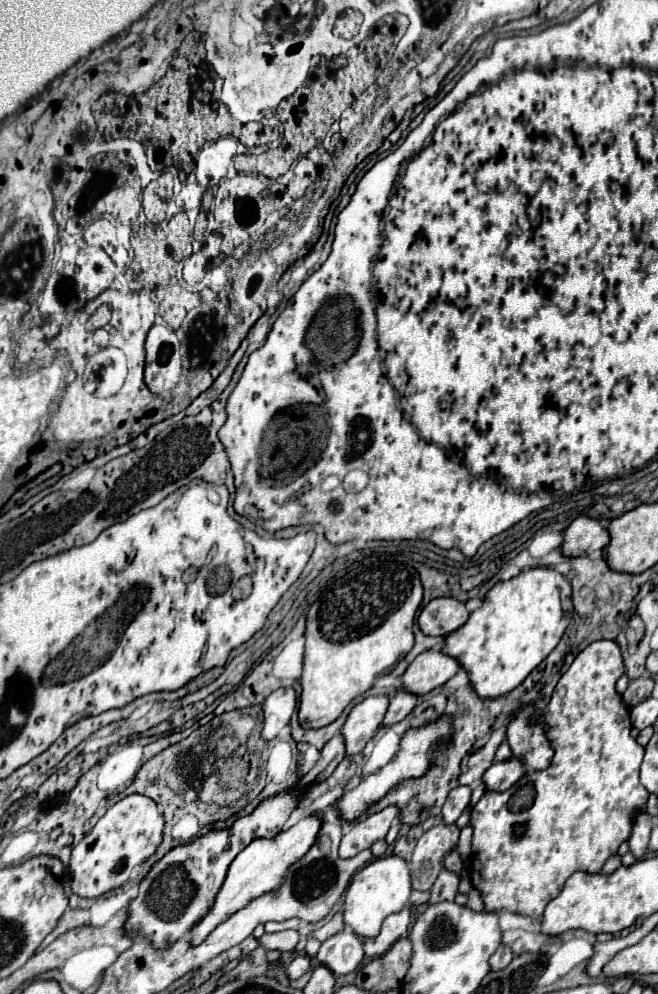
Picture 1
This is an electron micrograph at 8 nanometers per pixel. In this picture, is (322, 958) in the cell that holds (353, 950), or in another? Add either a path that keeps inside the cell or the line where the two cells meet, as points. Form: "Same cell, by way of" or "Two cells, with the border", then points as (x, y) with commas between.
Same cell, by way of (355, 943), (336, 940), (329, 943)

